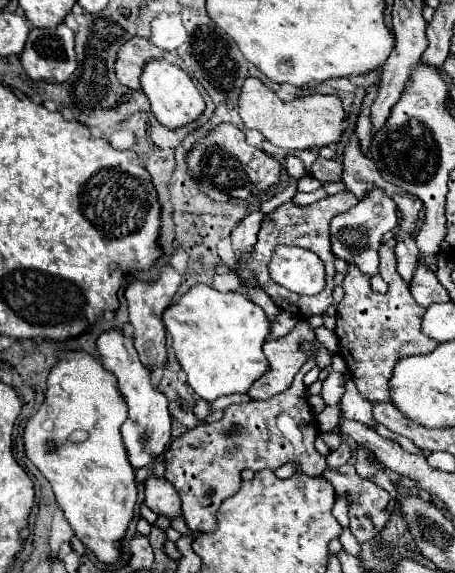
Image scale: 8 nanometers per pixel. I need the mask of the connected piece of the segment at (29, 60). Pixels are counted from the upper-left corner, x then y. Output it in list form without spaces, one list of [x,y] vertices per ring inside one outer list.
[[[57,25],[53,29],[43,29],[43,27],[33,27],[27,45],[21,53],[21,65],[25,73],[33,81],[47,81],[47,83],[63,83],[69,79],[69,75],[77,69],[77,59],[75,59],[75,33],[65,25]]]

